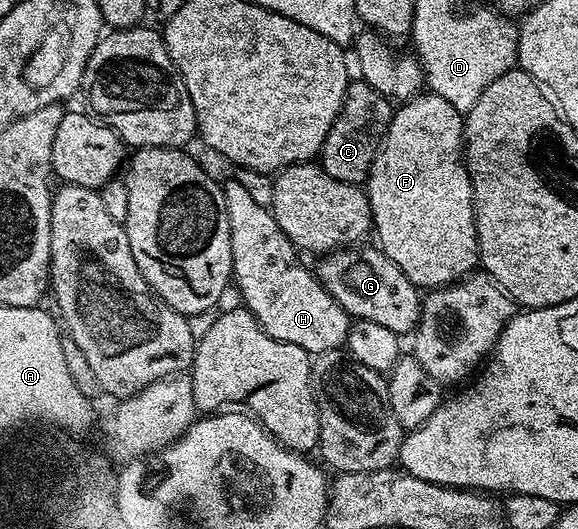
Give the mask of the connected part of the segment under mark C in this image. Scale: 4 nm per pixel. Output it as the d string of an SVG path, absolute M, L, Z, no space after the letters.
M362 78L352 79L348 83L341 110L323 143L321 167L341 182L362 185L379 153L379 145L383 143L392 111L392 101L386 96L373 90L373 86L369 86Z

